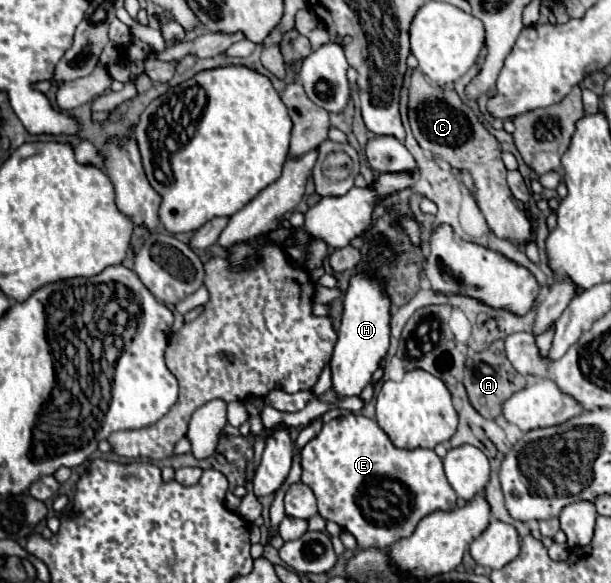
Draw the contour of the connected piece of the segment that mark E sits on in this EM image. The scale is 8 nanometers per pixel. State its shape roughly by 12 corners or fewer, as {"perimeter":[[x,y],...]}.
{"perimeter":[[348,413],[304,445],[318,513],[360,549],[456,507],[432,449]]}

